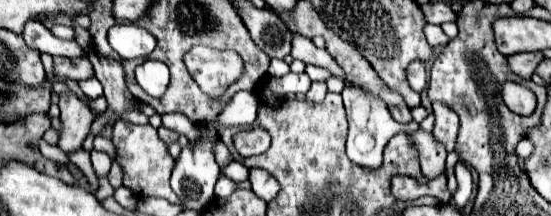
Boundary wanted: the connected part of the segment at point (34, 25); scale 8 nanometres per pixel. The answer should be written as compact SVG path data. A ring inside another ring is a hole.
M28 21L22 37L24 37L28 47L42 51L42 53L50 53L54 57L56 55L60 55L60 57L84 57L86 55L86 51L76 41L58 39L40 21Z

